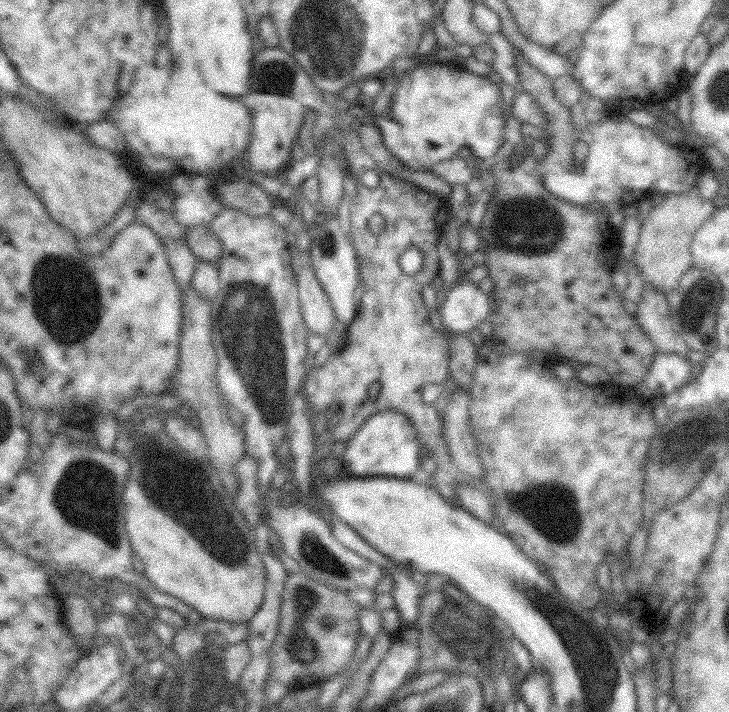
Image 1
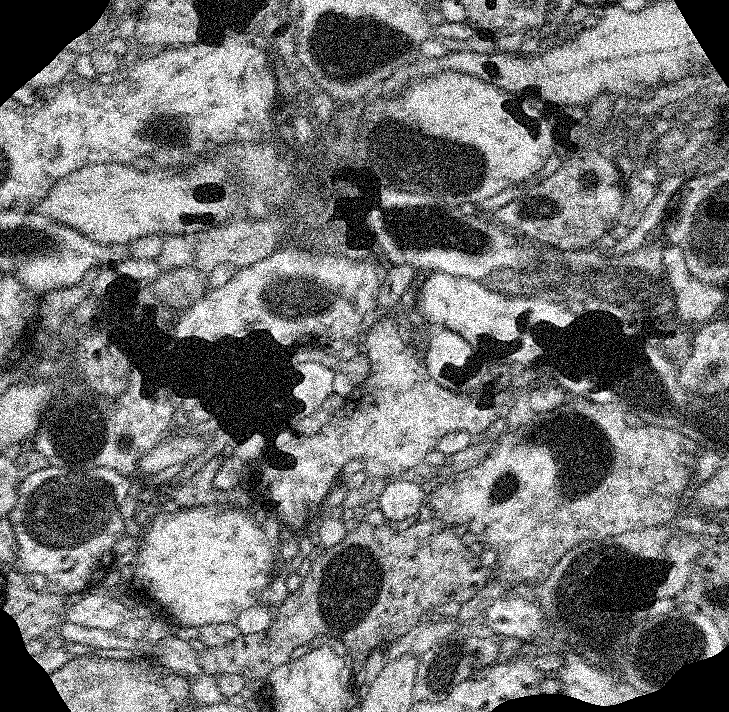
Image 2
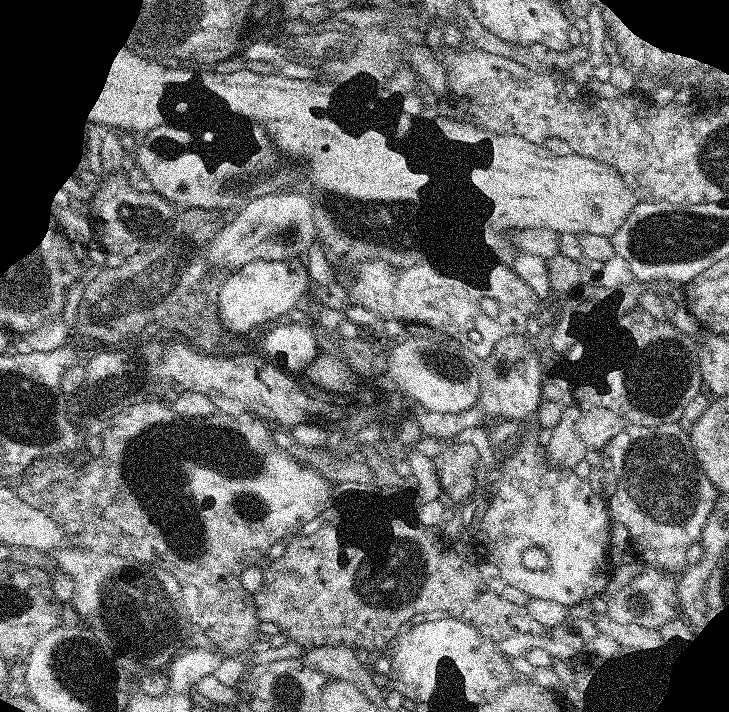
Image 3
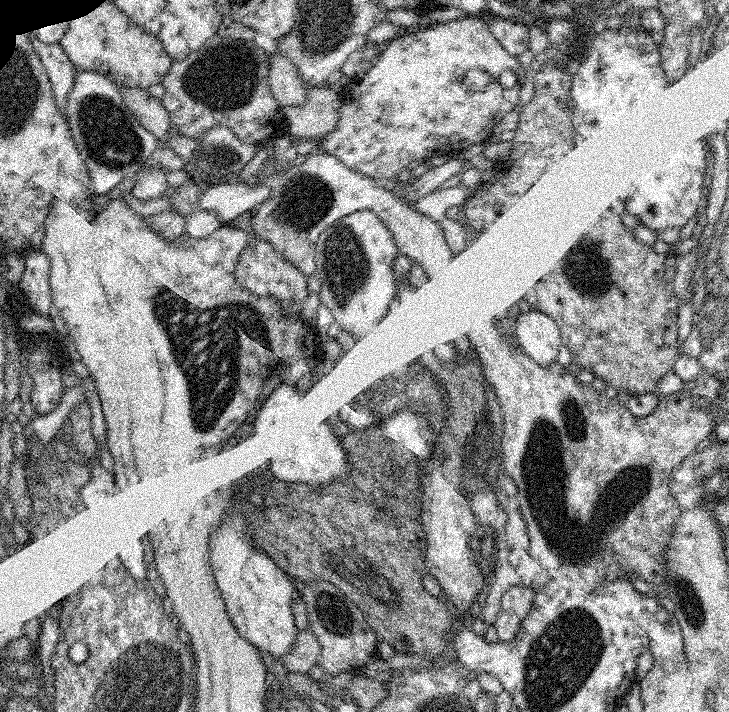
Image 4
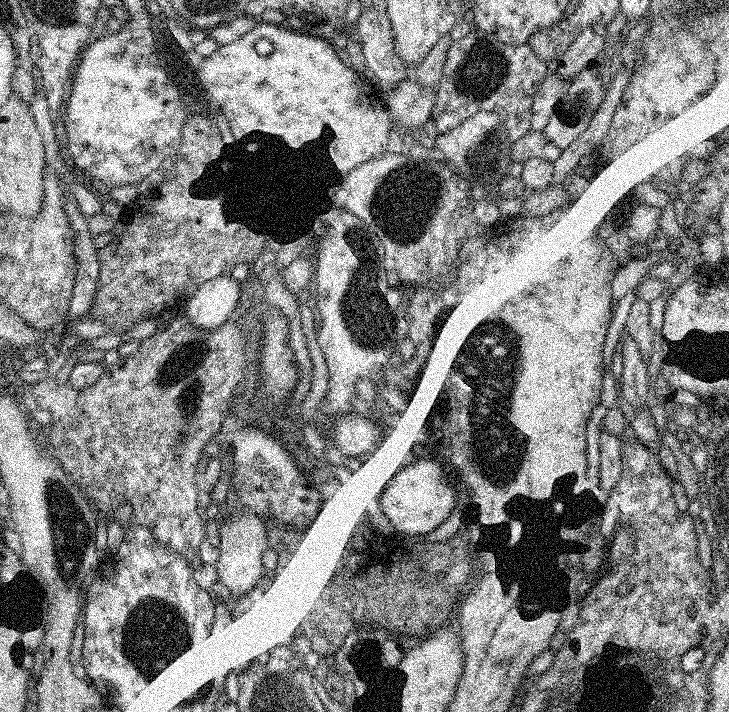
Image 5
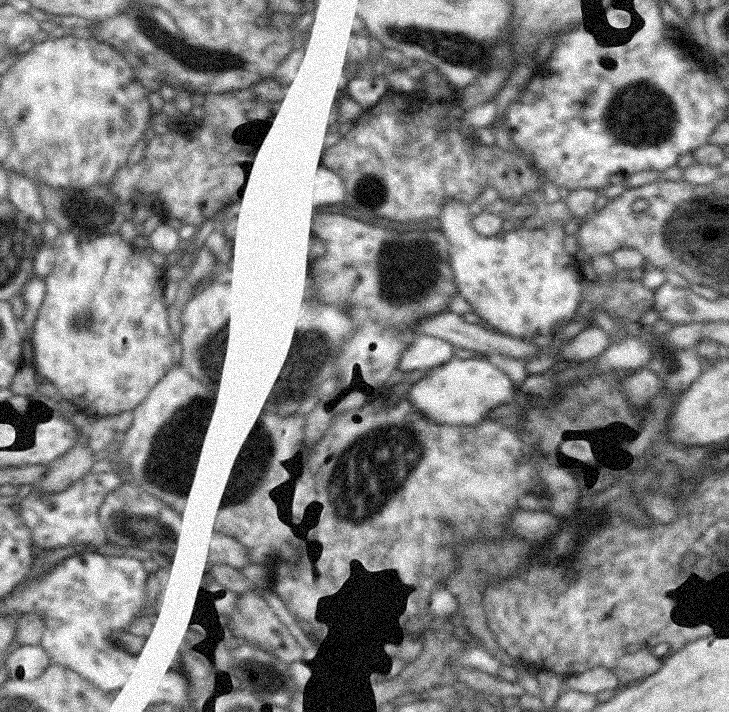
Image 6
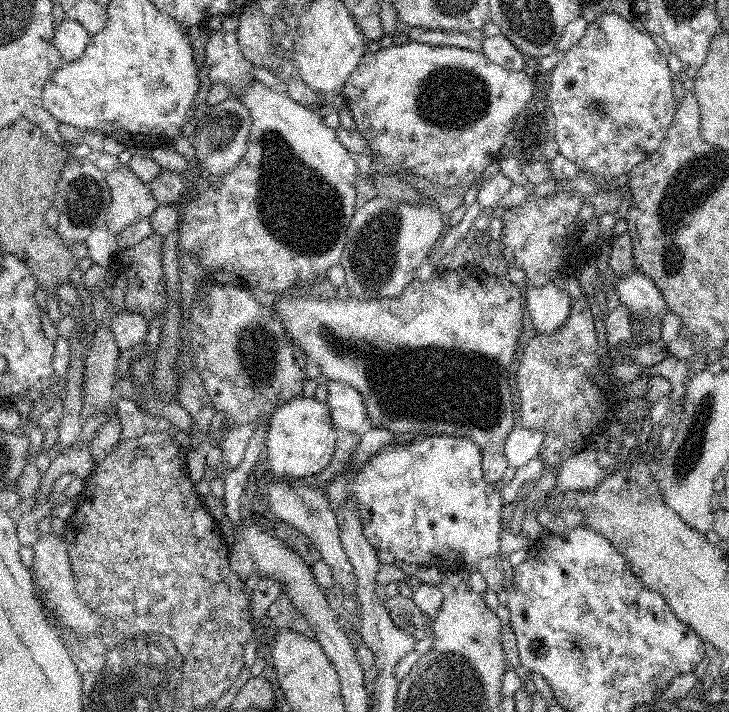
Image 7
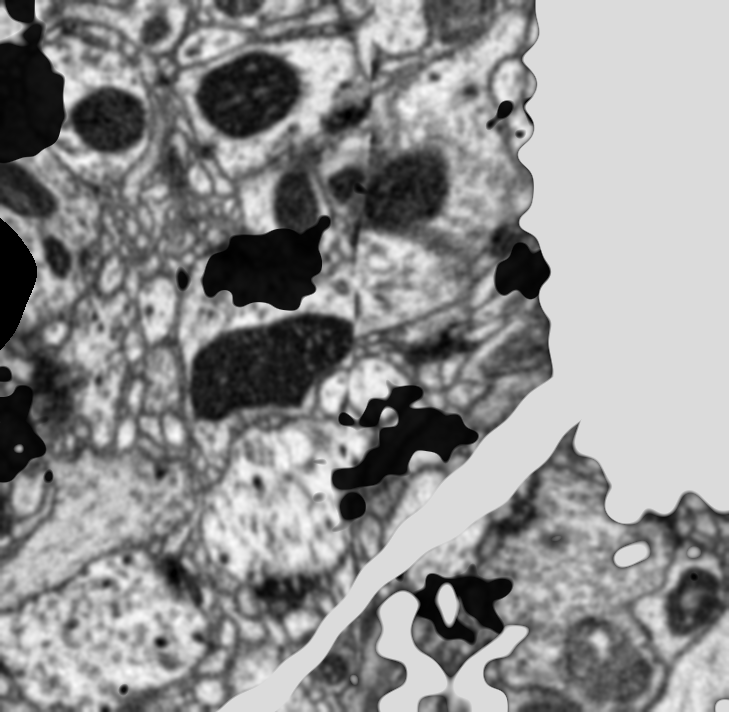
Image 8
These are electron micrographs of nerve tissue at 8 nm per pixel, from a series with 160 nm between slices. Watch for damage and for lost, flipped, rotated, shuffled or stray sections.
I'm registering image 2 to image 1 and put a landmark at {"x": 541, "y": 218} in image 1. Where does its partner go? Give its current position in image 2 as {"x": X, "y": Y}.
{"x": 344, "y": 602}

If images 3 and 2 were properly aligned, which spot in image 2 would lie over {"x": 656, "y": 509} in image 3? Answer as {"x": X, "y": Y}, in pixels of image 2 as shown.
{"x": 74, "y": 537}

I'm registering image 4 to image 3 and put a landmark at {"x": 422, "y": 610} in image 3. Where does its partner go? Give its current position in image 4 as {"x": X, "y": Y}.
{"x": 611, "y": 214}

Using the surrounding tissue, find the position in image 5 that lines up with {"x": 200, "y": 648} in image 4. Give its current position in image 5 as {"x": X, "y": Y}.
{"x": 519, "y": 695}

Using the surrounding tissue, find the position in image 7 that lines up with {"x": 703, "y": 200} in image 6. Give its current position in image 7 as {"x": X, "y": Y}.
{"x": 484, "y": 696}

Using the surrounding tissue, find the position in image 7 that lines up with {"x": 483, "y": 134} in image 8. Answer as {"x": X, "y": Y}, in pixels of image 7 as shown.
{"x": 248, "y": 166}

